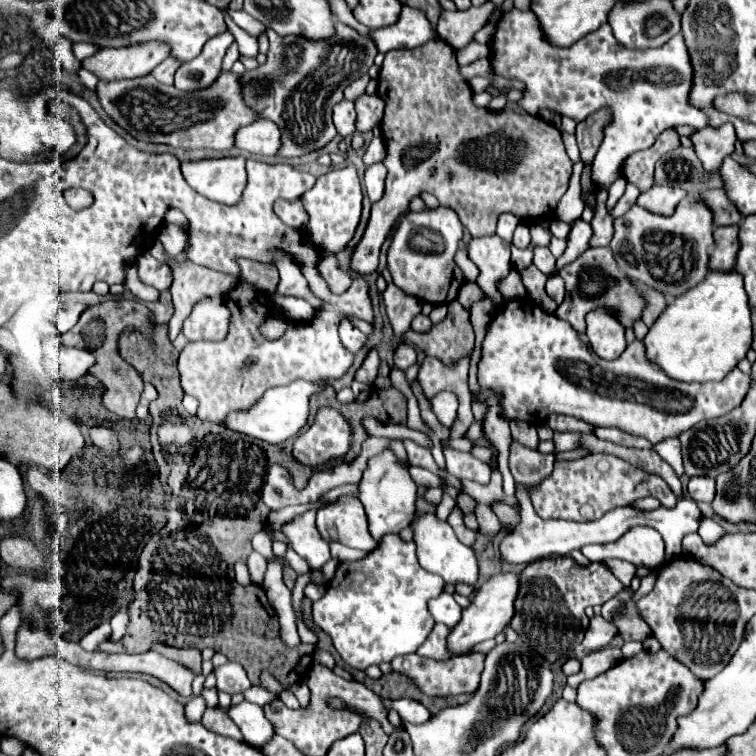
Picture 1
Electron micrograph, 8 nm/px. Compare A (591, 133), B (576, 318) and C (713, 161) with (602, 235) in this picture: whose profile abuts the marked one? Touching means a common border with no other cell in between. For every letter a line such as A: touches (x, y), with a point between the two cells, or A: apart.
A: apart
B: touches (599, 246)
C: apart

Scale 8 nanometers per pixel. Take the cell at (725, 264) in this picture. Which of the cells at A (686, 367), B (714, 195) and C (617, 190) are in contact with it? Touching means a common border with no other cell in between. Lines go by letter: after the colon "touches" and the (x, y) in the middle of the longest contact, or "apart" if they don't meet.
A: touches (722, 270)
B: touches (727, 225)
C: apart

